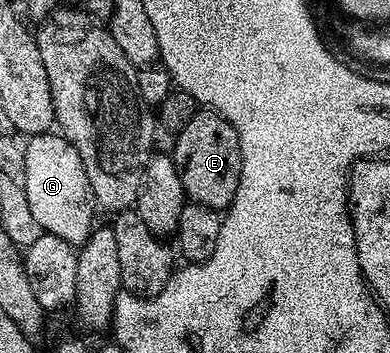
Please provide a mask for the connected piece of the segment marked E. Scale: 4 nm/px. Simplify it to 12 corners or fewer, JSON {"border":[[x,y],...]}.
{"border":[[198,109],[171,157],[186,199],[224,211],[241,175],[232,122]]}

